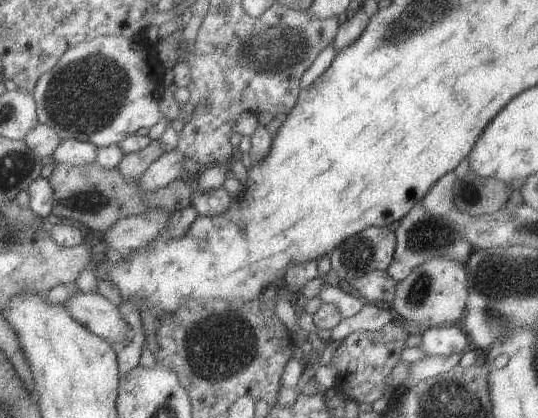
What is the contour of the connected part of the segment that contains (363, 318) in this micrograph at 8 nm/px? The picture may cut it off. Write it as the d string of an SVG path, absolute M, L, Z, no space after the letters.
M371 303L370 305L365 305L359 314L343 319L341 324L332 330L331 340L343 341L353 331L361 329L378 331L393 320L393 312L387 306Z

